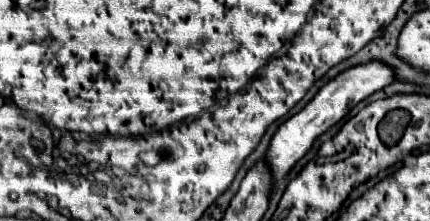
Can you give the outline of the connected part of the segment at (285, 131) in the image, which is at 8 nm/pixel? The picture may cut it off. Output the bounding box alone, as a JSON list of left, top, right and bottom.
[266,60,394,180]

